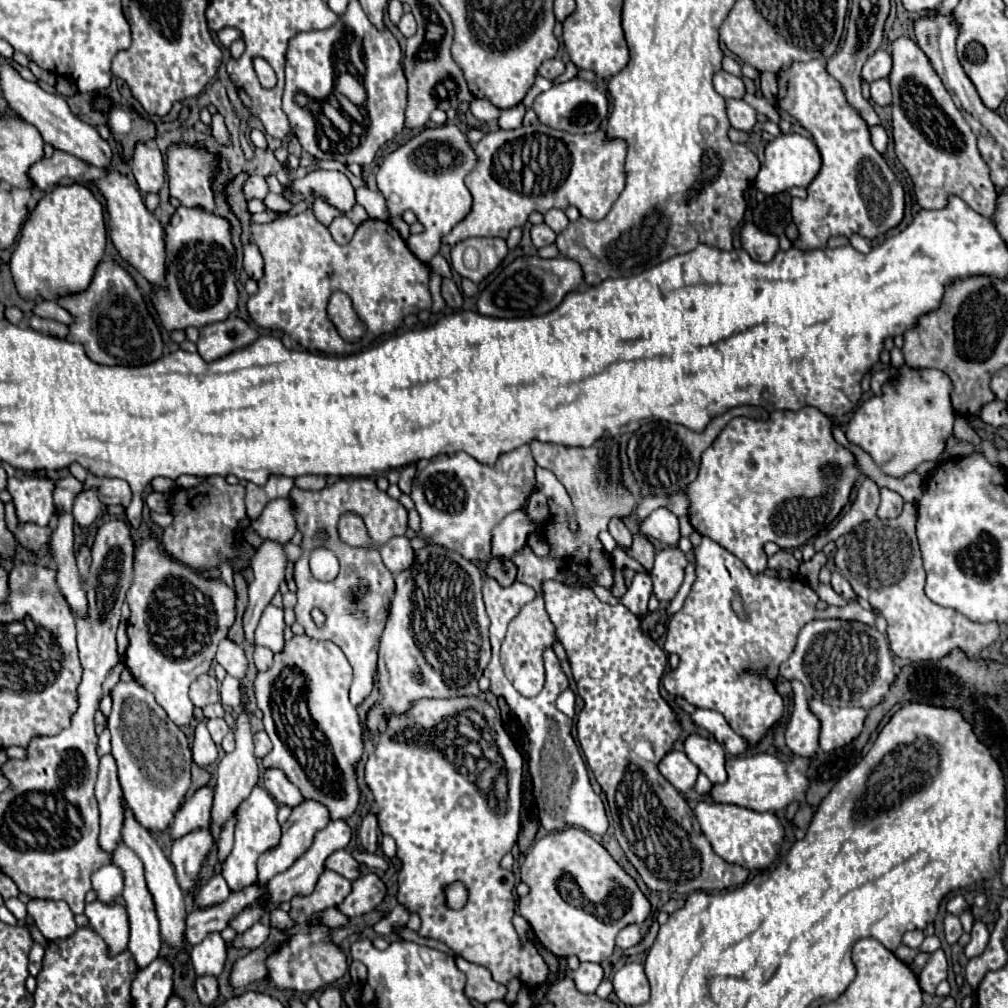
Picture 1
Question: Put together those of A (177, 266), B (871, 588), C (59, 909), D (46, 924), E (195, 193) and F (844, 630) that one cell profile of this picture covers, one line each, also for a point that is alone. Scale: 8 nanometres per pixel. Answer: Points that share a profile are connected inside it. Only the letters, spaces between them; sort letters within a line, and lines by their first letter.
A
B
C D
E
F

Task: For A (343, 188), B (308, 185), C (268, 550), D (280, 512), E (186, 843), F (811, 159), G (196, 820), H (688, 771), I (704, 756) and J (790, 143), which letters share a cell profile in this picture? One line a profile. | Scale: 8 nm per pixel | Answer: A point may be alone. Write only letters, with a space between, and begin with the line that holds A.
A B
C
D
E
F J
G
H
I

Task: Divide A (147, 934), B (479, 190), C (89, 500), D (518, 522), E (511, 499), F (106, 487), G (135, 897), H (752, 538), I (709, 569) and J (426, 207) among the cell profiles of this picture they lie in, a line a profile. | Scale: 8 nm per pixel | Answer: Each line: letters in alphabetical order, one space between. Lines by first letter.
A G
B
C
D
E
F
H
I
J

